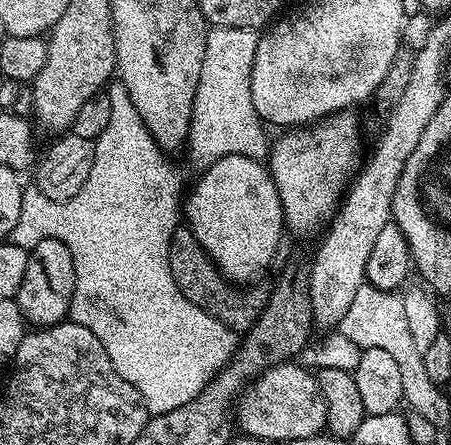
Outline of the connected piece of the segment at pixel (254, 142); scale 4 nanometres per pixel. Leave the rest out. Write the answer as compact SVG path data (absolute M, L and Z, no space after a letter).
M212 27L206 37L206 57L202 61L202 77L198 77L198 93L194 97L192 120L188 130L186 152L197 163L197 168L209 167L222 157L245 155L263 160L270 150L270 139L264 136L265 124L254 109L254 97L250 97L250 73L254 69L254 53L258 49L260 35L253 29Z

